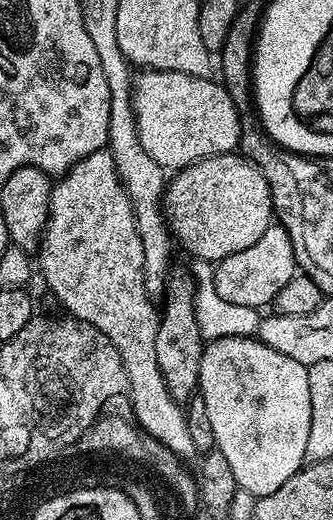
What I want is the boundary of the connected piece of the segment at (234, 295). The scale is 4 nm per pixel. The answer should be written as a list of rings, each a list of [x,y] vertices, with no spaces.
[[[272,225],[265,229],[264,235],[249,245],[249,249],[241,249],[241,253],[233,253],[225,257],[215,267],[215,284],[217,293],[229,301],[229,305],[249,305],[256,309],[274,304],[277,293],[297,273],[295,250],[289,233],[283,227]]]

